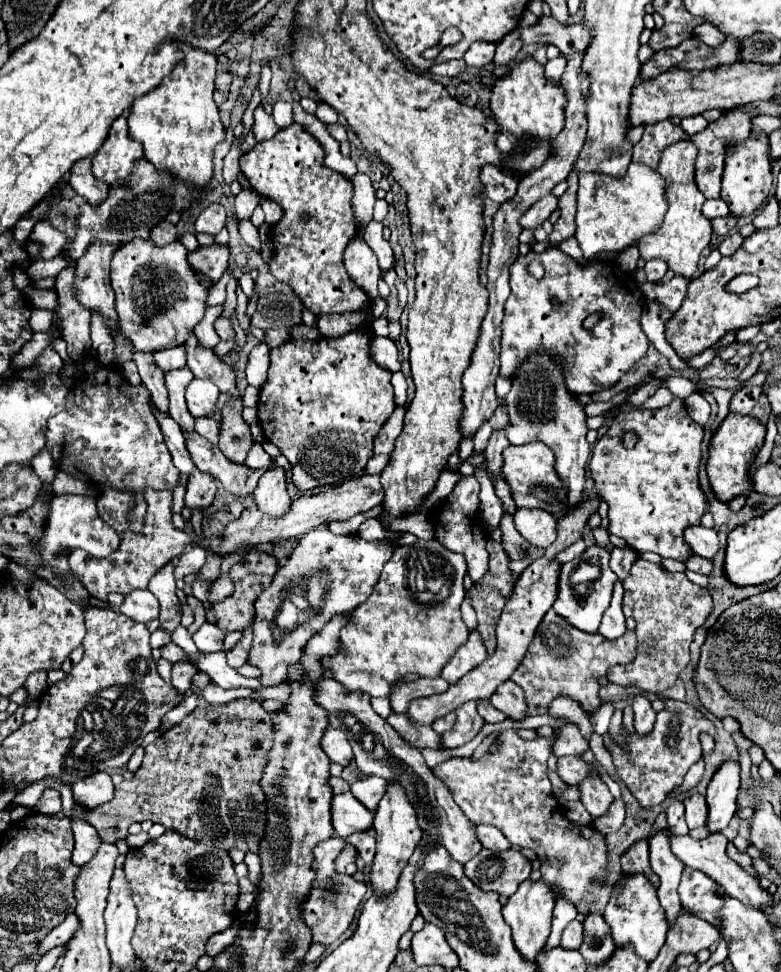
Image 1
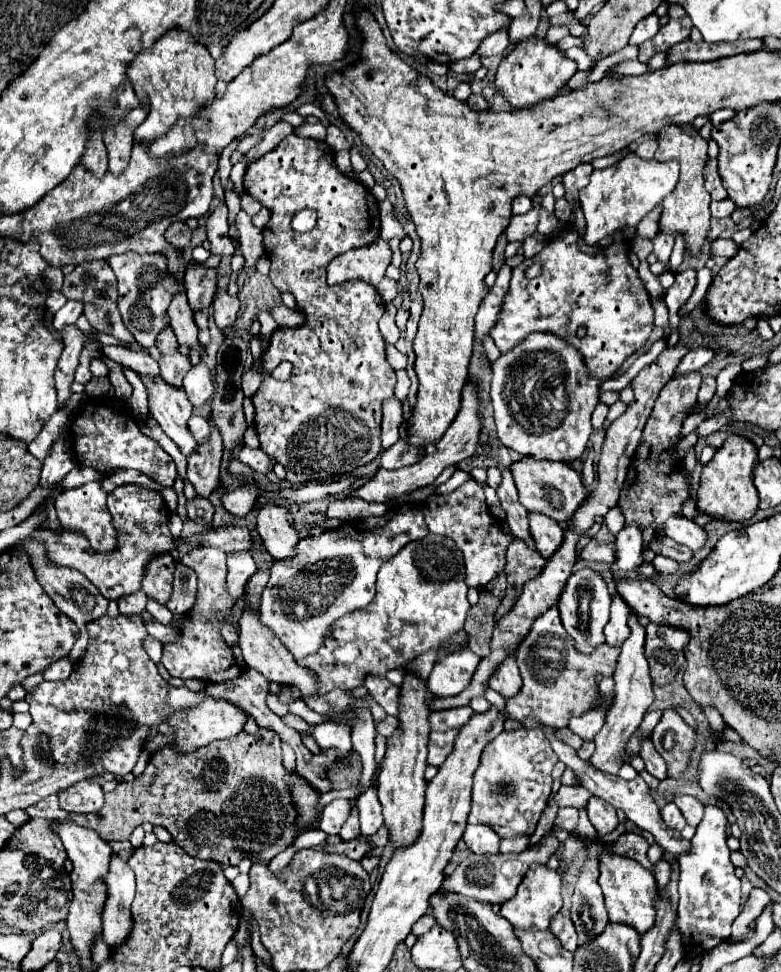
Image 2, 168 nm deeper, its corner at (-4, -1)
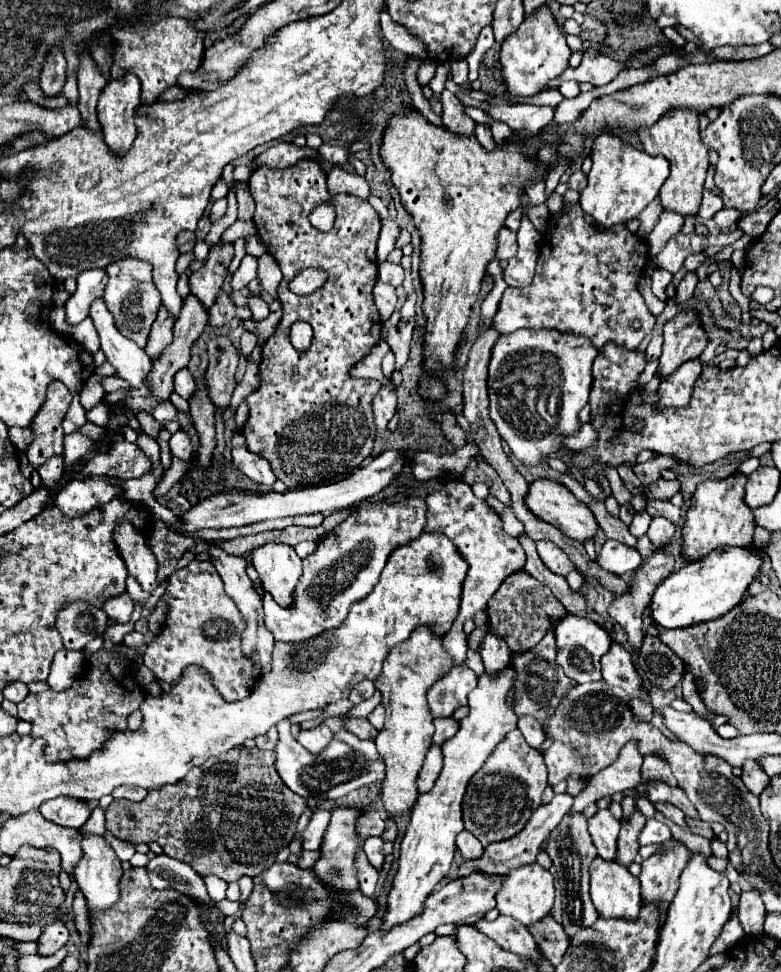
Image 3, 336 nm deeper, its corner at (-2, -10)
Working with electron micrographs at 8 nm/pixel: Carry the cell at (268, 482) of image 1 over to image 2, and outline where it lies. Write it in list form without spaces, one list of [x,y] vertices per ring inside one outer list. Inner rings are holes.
[[[268,504],[258,512],[258,534],[264,550],[278,562],[292,558],[294,546],[300,542],[298,530],[292,528],[292,514],[286,508]]]

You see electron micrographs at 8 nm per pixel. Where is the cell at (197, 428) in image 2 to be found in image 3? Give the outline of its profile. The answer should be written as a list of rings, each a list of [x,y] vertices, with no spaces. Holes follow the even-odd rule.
[[[178,429],[172,439],[170,439],[170,451],[174,457],[182,459],[182,461],[188,461],[192,457],[192,441],[190,441],[190,435],[184,433],[182,429]]]

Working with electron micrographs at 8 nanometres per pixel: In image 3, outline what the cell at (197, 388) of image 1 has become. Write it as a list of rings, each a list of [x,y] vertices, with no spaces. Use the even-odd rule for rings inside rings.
[[[182,369],[182,371],[176,373],[176,377],[174,377],[174,391],[176,391],[180,397],[184,397],[184,399],[190,399],[190,397],[194,395],[194,391],[196,391],[196,381],[192,379],[192,375],[190,375],[188,369]]]

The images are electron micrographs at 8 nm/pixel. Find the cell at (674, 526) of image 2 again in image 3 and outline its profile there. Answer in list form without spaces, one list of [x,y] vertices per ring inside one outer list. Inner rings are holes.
[[[654,517],[646,535],[650,537],[650,541],[654,543],[656,549],[664,549],[674,539],[674,525],[664,517]]]

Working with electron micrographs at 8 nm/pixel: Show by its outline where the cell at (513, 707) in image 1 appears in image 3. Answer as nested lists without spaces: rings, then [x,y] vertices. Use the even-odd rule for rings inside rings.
[[[488,629],[488,635],[486,635],[486,641],[482,641],[482,661],[484,661],[484,667],[490,675],[498,675],[500,671],[504,671],[504,667],[510,665],[510,657],[512,657],[512,651],[508,649],[508,645],[498,639],[490,629]]]

